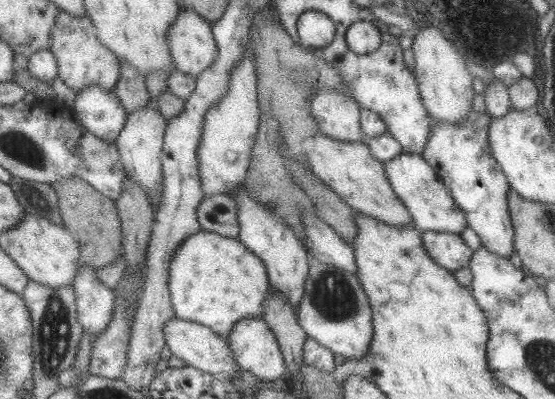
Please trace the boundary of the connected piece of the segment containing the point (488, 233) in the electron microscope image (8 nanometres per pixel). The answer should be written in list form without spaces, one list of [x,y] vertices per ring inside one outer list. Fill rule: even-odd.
[[[474,109],[461,123],[435,119],[421,155],[437,171],[455,203],[465,212],[467,225],[480,237],[483,247],[503,259],[511,259],[511,253],[516,252],[513,246],[515,230],[507,203],[512,187],[491,151],[488,132],[491,120],[488,112],[481,113]]]

